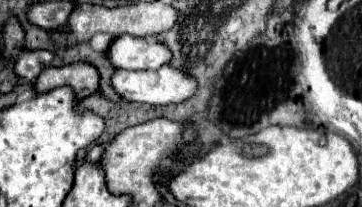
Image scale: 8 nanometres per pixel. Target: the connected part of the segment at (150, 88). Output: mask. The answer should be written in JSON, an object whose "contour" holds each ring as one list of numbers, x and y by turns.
{"contour":[[162,65,154,71,118,69,112,77,112,85,124,99,148,105,182,103,198,89,198,81,192,75,172,65]]}

